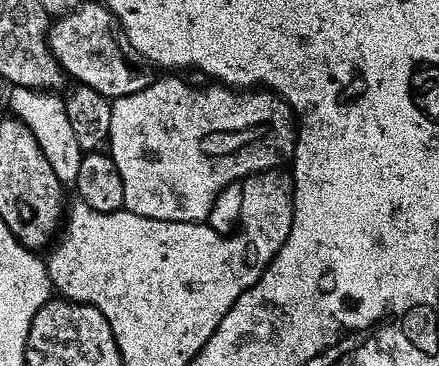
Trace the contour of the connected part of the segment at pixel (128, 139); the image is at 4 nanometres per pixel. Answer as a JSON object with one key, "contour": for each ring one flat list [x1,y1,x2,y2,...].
{"contour":[[180,77,153,78,141,92,112,100,106,144,122,173,123,210,158,221,205,222,222,189,254,175,275,172,296,152,297,116,267,89,233,89,223,85,191,87]]}

